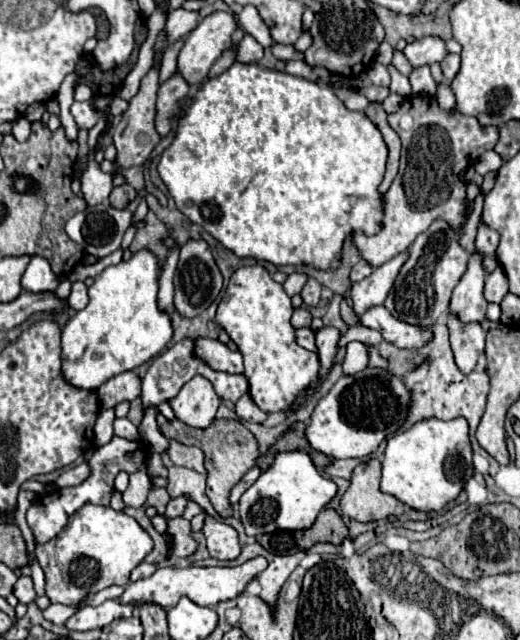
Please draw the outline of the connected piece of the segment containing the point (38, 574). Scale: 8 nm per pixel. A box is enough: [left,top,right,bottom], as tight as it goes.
[31,560,45,596]

